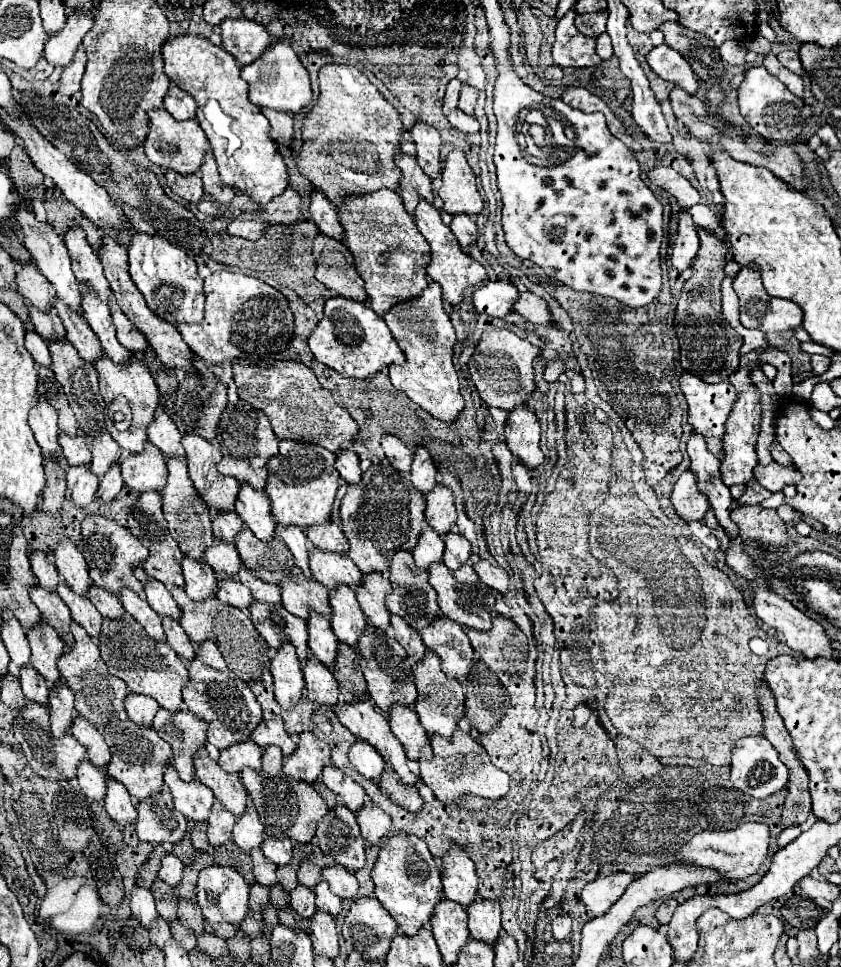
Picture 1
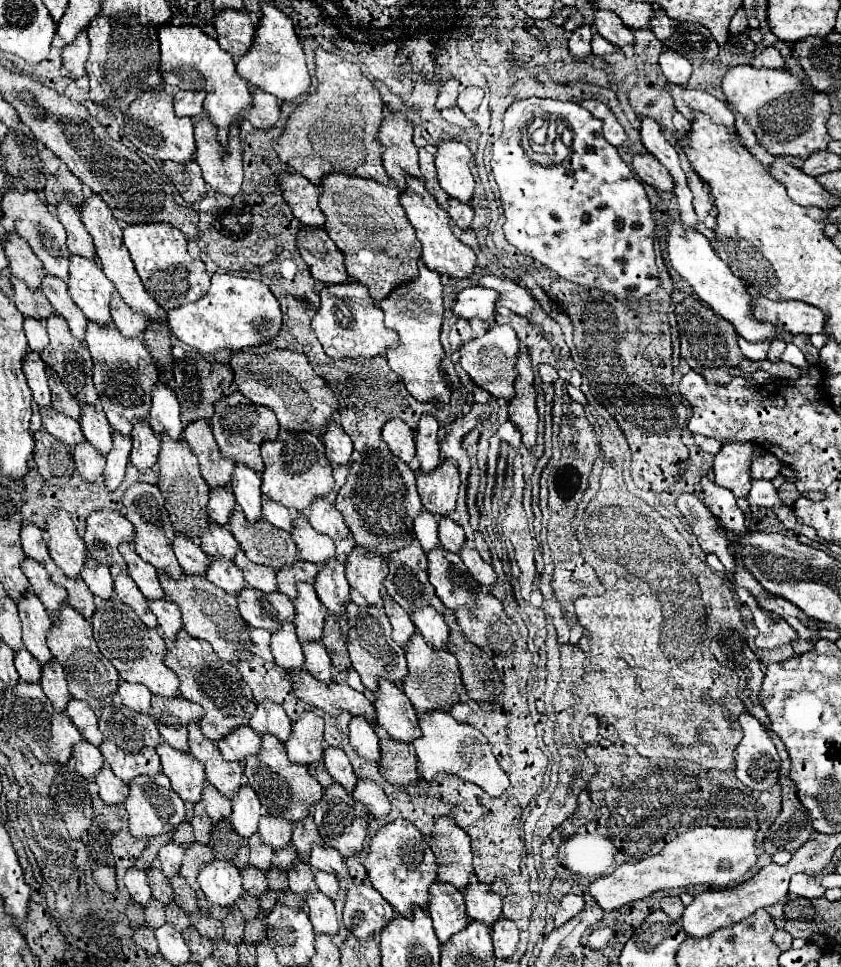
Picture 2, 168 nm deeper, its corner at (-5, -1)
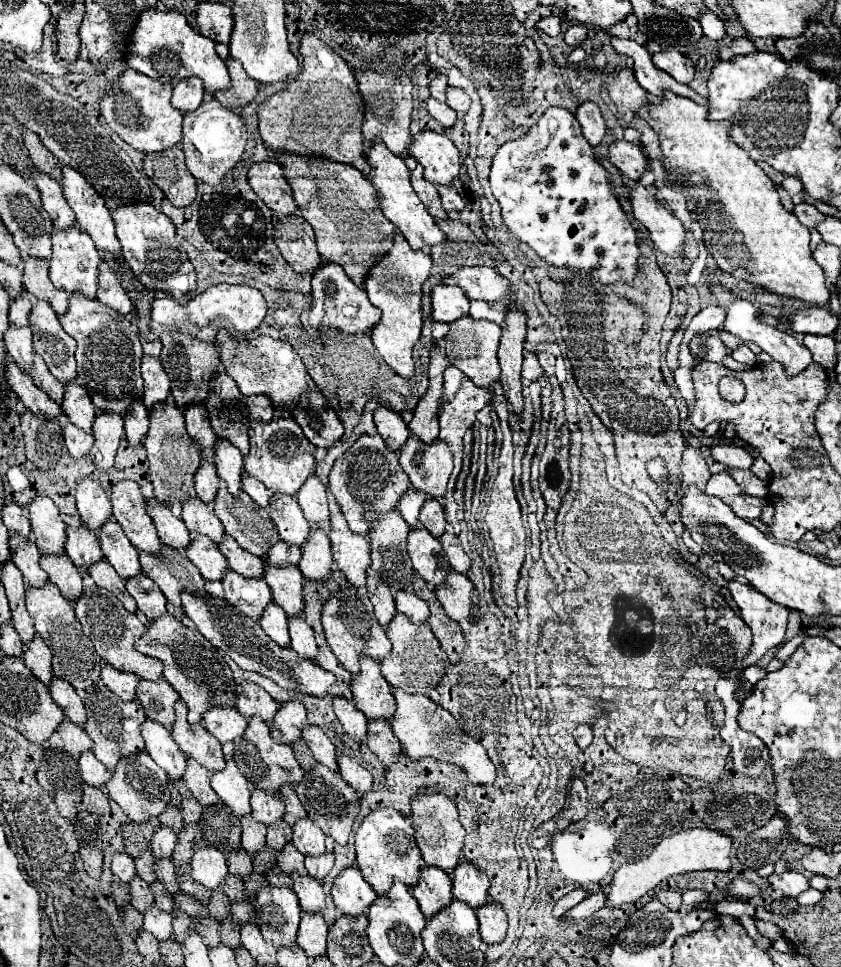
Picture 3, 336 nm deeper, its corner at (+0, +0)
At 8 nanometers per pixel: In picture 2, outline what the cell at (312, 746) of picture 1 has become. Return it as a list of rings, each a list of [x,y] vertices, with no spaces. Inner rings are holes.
[[[305,712],[285,742],[287,756],[293,764],[317,764],[323,760],[323,718]]]

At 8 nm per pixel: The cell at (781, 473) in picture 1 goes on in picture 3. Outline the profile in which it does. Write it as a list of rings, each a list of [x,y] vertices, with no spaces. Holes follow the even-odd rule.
[[[722,439],[720,443],[712,443],[710,453],[712,453],[714,461],[720,461],[720,463],[724,463],[728,467],[736,467],[736,469],[750,469],[750,465],[754,461],[748,451],[744,451],[742,447],[734,445],[728,439]]]

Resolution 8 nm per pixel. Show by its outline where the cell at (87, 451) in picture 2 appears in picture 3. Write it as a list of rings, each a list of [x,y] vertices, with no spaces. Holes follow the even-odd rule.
[[[68,423],[64,427],[62,435],[64,435],[64,443],[66,443],[66,447],[74,459],[88,457],[90,447],[92,447],[92,439],[94,439],[92,433],[86,433],[80,427],[74,427],[72,423]]]

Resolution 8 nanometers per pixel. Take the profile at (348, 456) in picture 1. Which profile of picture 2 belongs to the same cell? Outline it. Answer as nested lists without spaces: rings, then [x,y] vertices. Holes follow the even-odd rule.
[[[329,422],[327,424],[327,432],[321,438],[323,438],[325,450],[327,450],[329,462],[339,464],[339,466],[349,466],[351,464],[353,442],[351,442],[351,438],[343,432],[343,428],[337,422]]]

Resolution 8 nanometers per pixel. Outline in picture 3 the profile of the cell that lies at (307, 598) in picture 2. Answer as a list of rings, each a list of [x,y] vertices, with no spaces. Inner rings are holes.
[[[264,559],[264,581],[268,583],[274,601],[286,611],[288,617],[302,615],[302,583],[304,577],[296,565],[274,567]]]

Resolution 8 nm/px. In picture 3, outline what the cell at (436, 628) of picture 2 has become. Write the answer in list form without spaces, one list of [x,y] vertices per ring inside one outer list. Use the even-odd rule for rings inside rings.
[[[398,591],[396,597],[394,597],[394,601],[396,601],[396,609],[400,613],[408,615],[414,623],[428,621],[428,617],[430,617],[428,605],[420,597],[416,597],[414,593],[410,593],[410,591]]]

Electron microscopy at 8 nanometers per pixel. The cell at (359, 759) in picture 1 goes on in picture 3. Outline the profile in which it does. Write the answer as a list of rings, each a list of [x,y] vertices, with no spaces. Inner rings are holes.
[[[334,697],[334,713],[350,737],[354,737],[356,741],[362,741],[366,737],[368,719],[352,701],[348,701],[344,697]]]

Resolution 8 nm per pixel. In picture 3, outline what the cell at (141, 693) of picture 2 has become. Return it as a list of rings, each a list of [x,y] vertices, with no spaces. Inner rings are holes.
[[[104,663],[102,665],[102,681],[106,683],[106,687],[116,693],[122,701],[136,701],[136,685],[138,685],[138,677],[134,673],[126,673],[126,671],[118,671],[112,665]]]

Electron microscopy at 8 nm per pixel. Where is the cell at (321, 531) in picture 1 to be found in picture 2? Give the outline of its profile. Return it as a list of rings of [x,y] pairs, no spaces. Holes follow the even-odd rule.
[[[317,500],[311,504],[309,522],[317,532],[323,532],[331,540],[343,540],[349,536],[349,528],[345,526],[341,512],[327,500]]]

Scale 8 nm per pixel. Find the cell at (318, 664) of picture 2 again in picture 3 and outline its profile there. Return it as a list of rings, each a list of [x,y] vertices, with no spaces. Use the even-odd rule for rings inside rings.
[[[292,617],[290,619],[290,647],[306,659],[314,659],[318,653],[318,645],[314,641],[314,631],[312,627],[304,621],[304,617]]]

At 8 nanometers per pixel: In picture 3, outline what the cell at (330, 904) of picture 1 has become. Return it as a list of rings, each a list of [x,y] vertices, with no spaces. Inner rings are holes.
[[[322,853],[320,857],[306,857],[304,859],[304,865],[306,865],[306,869],[308,869],[308,873],[314,877],[314,879],[324,879],[328,873],[330,873],[330,869],[334,867],[334,853]]]

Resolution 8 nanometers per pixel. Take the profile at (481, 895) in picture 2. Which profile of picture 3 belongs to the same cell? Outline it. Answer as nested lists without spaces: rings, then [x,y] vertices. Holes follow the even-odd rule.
[[[460,861],[450,873],[452,895],[458,901],[468,903],[472,909],[482,907],[488,897],[488,875],[480,871],[474,863]]]

